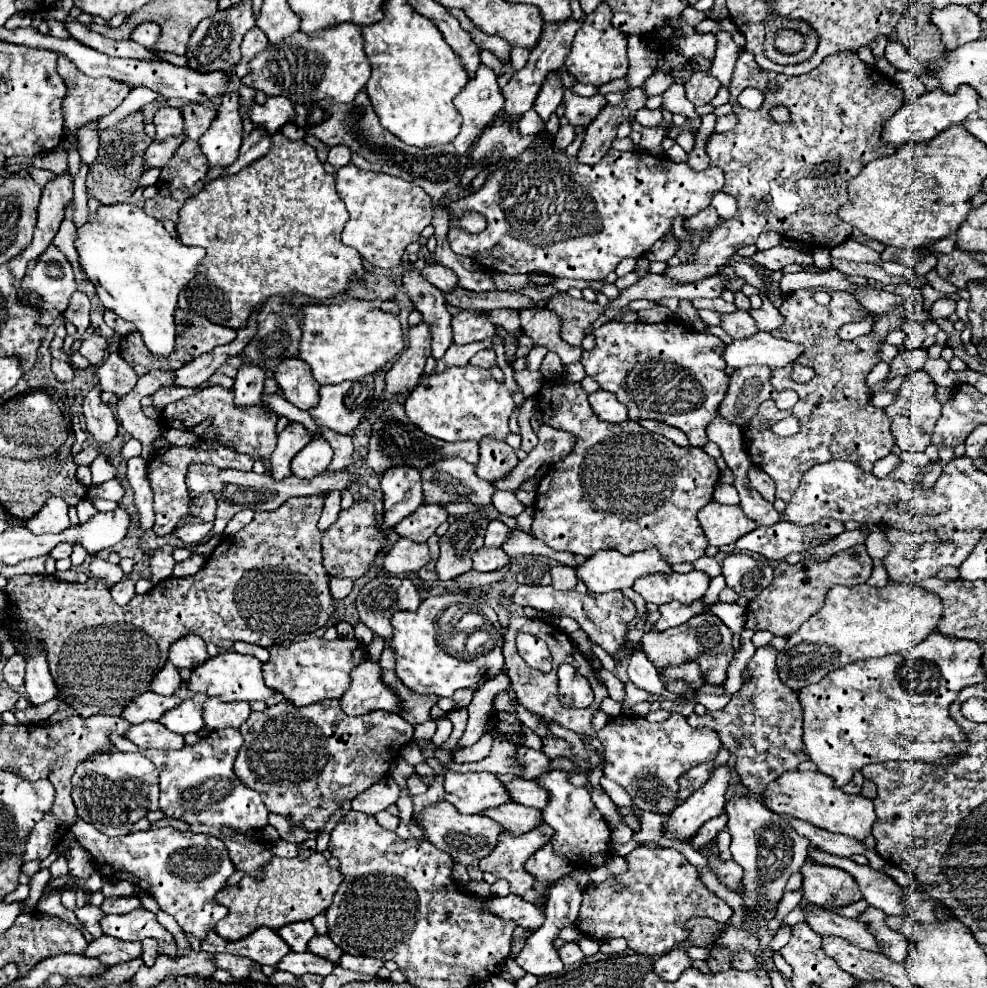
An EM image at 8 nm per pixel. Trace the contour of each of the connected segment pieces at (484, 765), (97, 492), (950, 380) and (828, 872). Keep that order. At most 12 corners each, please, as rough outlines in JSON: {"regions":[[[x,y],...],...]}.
{"regions":[[[496,738],[492,752],[470,764],[450,761],[459,773],[522,774],[516,744]],[[116,480],[88,486],[86,500],[118,502],[124,488]],[[930,360],[924,370],[938,386],[966,382],[964,372],[952,372],[946,360]],[[808,860],[804,898],[848,906],[862,898],[852,876]]]}

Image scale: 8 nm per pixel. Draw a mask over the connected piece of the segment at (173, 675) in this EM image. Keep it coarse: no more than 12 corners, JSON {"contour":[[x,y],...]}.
{"contour":[[166,662],[152,680],[152,692],[174,694],[182,678]]}

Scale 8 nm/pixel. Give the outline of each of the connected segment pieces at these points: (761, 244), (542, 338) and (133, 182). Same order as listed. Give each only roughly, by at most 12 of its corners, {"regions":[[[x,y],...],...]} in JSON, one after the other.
{"regions":[[[764,232],[756,240],[758,250],[778,246],[784,238],[776,232]],[[526,308],[520,322],[536,346],[564,364],[580,362],[582,348],[560,340],[560,320],[546,308]],[[136,112],[100,134],[86,188],[126,202],[152,138]]]}

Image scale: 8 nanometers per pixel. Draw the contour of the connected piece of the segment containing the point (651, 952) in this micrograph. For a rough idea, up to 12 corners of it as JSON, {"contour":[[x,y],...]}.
{"contour":[[636,848],[620,876],[584,888],[576,926],[664,956],[684,922],[732,908],[672,848]]}

